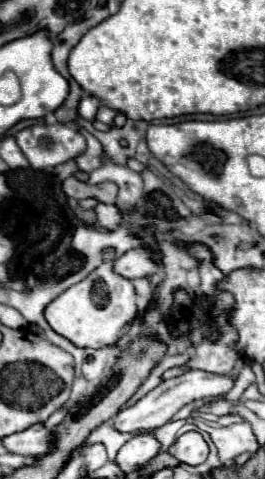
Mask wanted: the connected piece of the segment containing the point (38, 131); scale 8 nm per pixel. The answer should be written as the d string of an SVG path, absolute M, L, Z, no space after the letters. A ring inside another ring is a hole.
M63 123L35 125L19 131L17 145L35 169L57 167L85 153L87 143L79 129Z

